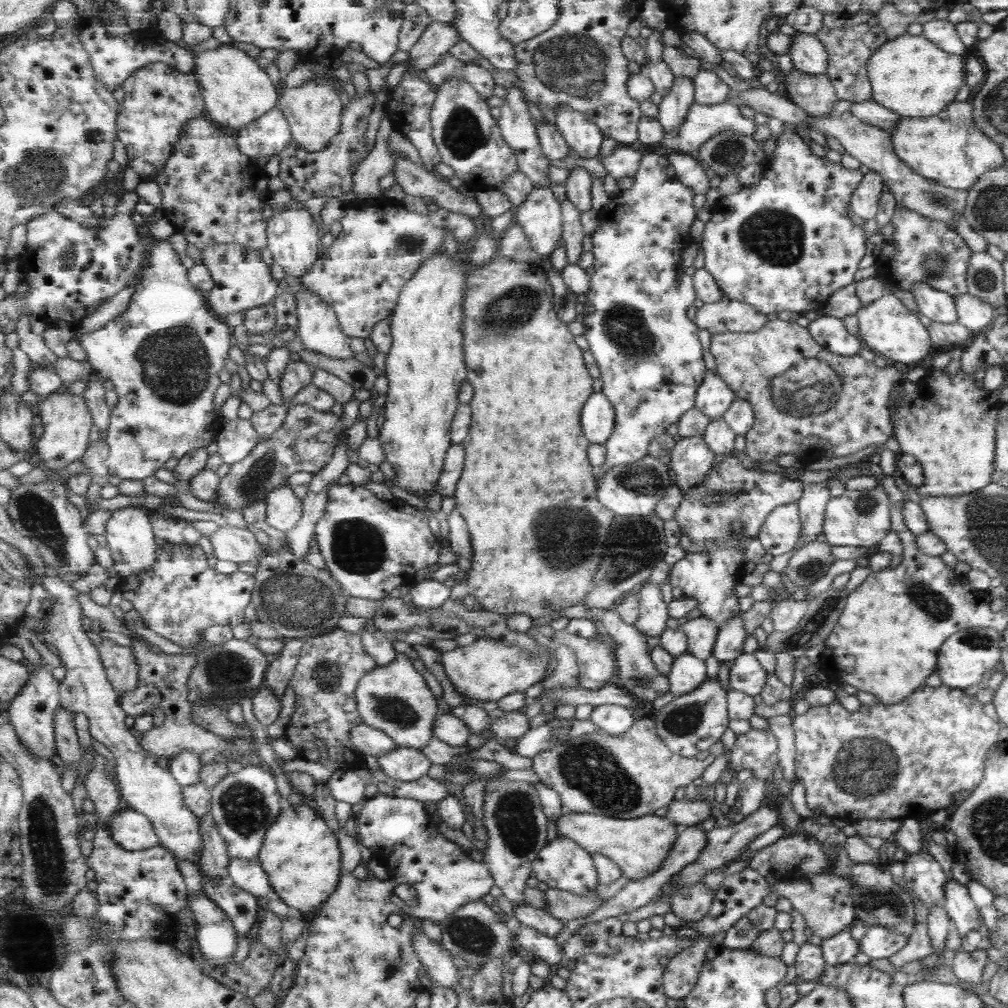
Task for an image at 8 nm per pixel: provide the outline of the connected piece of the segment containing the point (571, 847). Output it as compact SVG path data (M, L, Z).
M557 836L552 842L540 851L540 856L535 860L535 875L539 881L556 888L577 894L588 895L601 885L598 878L598 868L594 864L592 853L584 845L570 837Z

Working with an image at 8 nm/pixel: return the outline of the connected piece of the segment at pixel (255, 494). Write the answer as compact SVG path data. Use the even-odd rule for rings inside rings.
M305 404L290 408L286 424L276 434L262 438L252 456L231 466L230 472L224 475L216 506L242 511L256 500L266 501L270 492L288 484L296 472L310 472L314 476L323 472L334 458L340 440L348 436L342 425L342 416L330 411L318 412Z

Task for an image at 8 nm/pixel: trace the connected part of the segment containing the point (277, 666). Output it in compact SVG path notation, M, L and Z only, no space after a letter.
M283 636L282 640L285 641L286 648L279 656L273 657L266 682L280 695L280 699L284 698L288 686L291 686L292 678L294 678L294 674L298 670L298 664L300 664L300 658L302 658L306 641L305 639Z

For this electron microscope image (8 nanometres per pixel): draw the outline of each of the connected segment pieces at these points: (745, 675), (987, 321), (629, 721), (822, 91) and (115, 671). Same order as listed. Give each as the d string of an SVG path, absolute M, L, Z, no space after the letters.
M742 653L730 667L729 688L748 696L758 696L766 686L768 673L760 665L754 653Z
M968 292L954 298L959 324L966 326L974 333L992 327L994 314L992 314L993 309L988 304Z
M605 704L595 707L591 719L600 729L604 729L612 735L622 735L630 731L637 721L634 710L620 704Z
M793 70L784 73L784 84L790 101L813 117L828 116L838 102L835 88L826 74L808 74Z
M102 638L99 647L108 676L120 694L134 692L140 686L142 665L132 646L122 646L116 640Z

